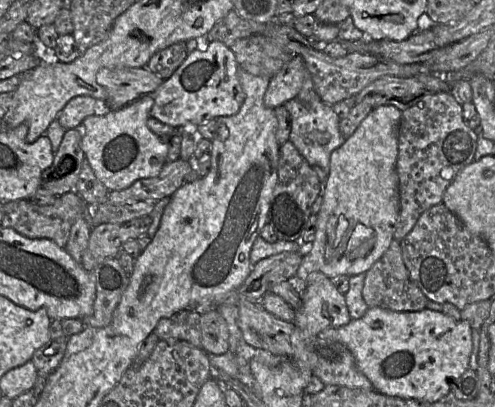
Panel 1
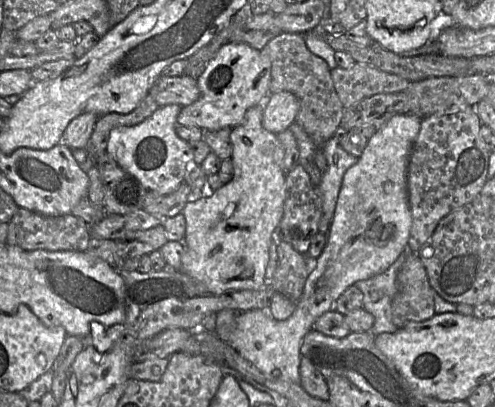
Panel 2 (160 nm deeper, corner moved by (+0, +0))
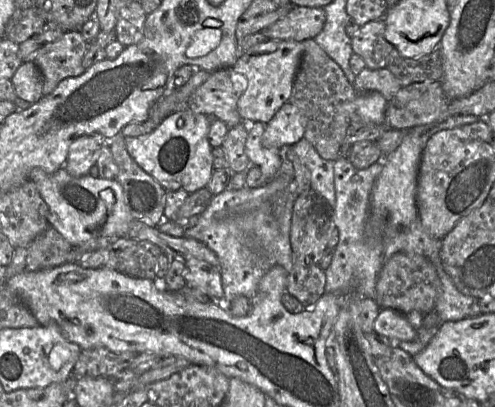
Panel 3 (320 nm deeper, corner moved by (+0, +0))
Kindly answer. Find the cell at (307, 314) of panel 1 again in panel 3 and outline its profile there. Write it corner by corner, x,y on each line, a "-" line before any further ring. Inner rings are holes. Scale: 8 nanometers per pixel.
389,308
381,309
375,319
373,331
378,336
396,338
401,341
412,341
418,335
405,314

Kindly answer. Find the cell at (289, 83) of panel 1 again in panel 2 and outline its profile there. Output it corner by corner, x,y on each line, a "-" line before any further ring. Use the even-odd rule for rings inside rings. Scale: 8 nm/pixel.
288,91
271,93
263,111
262,125
274,134
281,133
296,121
300,102
296,95

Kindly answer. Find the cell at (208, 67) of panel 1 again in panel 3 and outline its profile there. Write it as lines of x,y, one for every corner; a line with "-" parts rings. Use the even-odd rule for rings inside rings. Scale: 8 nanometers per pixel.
267,40
243,52
232,68
232,81
239,97
238,112
244,123
267,124
290,98
297,74
303,42

